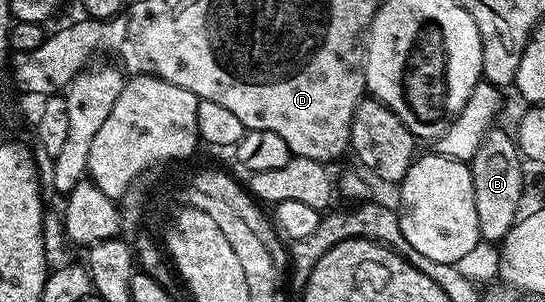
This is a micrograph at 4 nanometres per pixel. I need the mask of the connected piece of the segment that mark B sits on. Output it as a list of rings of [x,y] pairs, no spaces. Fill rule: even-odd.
[[[493,129],[486,133],[482,145],[478,145],[478,153],[474,153],[470,166],[474,177],[474,206],[478,209],[481,240],[485,244],[499,244],[510,233],[510,229],[521,214],[525,160],[520,154],[515,138],[509,132],[507,135],[504,131]]]

